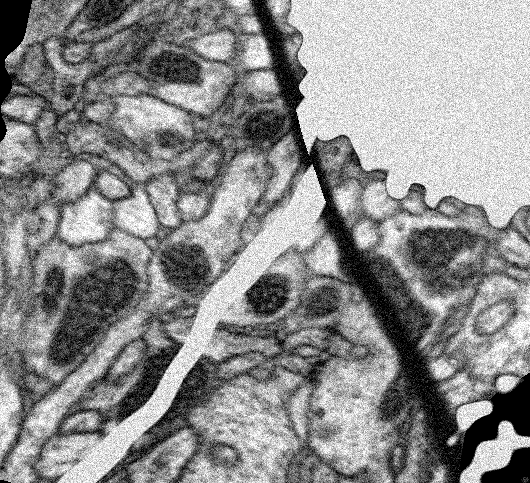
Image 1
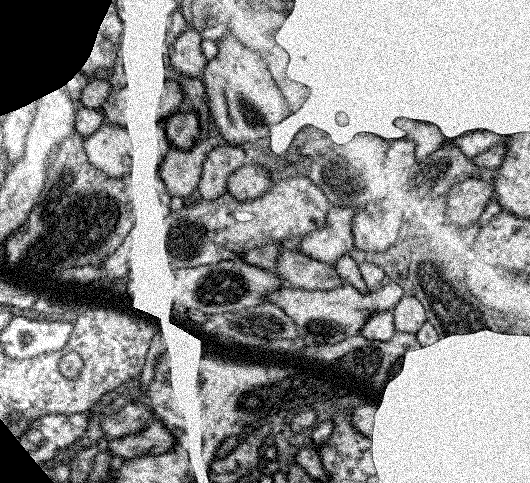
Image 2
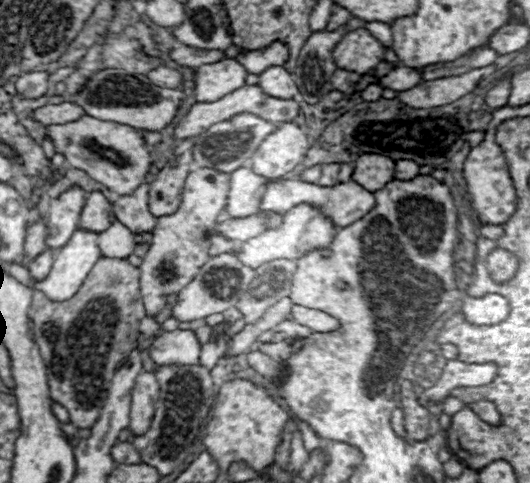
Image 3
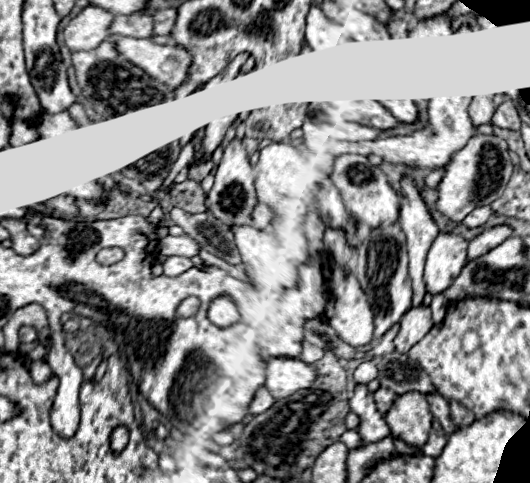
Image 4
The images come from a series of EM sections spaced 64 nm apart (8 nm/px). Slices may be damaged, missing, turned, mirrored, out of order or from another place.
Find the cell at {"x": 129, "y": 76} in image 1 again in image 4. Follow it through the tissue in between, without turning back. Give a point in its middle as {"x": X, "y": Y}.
{"x": 481, "y": 108}

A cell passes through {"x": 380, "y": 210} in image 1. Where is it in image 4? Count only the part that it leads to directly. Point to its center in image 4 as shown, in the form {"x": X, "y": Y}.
{"x": 290, "y": 374}

